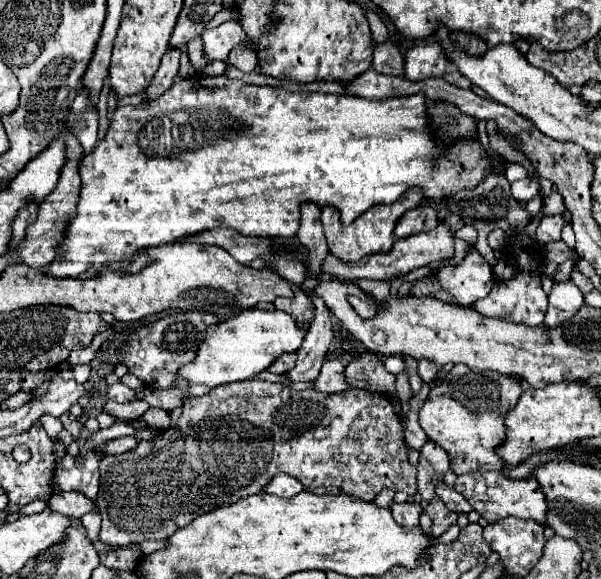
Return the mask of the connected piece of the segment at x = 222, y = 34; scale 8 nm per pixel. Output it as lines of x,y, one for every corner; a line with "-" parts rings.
226,21
210,31
202,33
204,51
210,61
228,61
236,45
248,45
248,37
238,21

